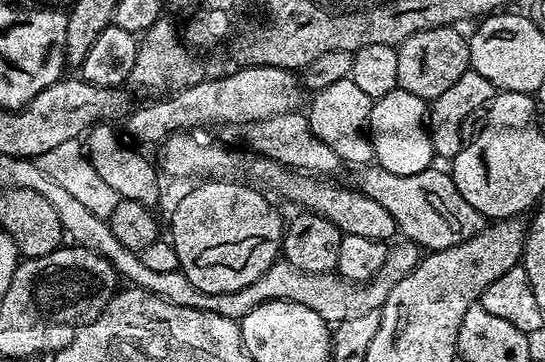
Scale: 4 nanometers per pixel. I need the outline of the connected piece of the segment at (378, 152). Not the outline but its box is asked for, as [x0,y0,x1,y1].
[367,88,434,176]

